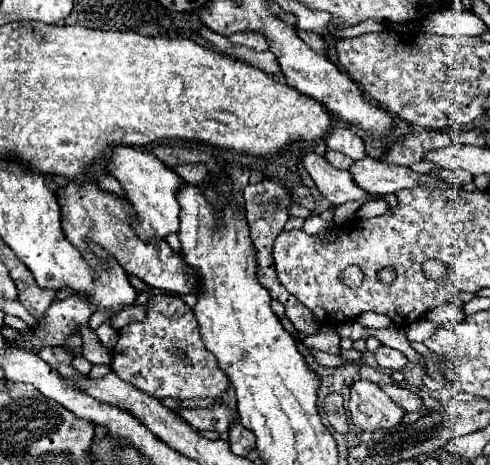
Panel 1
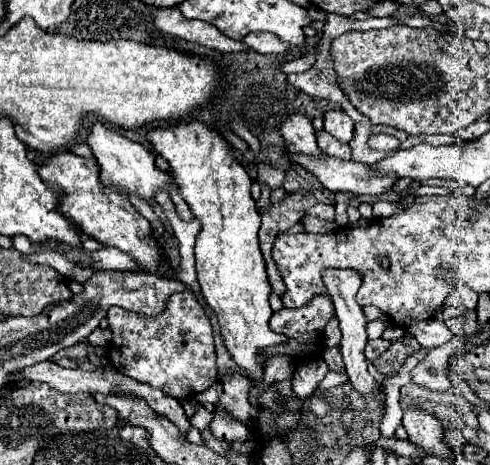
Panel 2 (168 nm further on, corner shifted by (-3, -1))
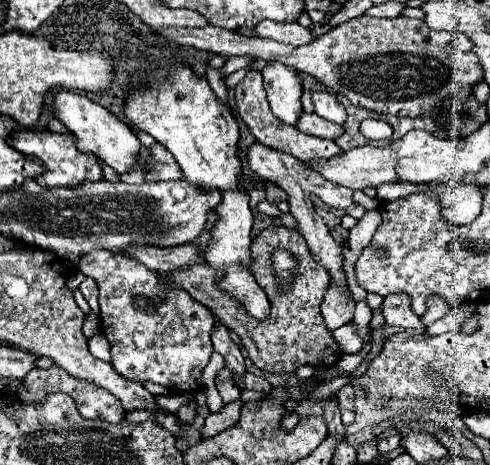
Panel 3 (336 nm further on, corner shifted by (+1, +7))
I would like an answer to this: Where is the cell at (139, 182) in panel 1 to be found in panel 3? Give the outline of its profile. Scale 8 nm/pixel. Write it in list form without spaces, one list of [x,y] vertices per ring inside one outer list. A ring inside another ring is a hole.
[[[58,92],[56,94],[56,112],[58,112],[58,120],[76,136],[76,144],[78,150],[84,154],[94,154],[96,158],[100,158],[104,164],[108,164],[110,168],[114,168],[118,174],[130,172],[136,162],[138,162],[138,152],[140,152],[140,140],[136,138],[136,134],[124,124],[120,122],[112,112],[108,112],[106,108],[102,108],[100,104],[88,100],[82,94],[76,92]]]

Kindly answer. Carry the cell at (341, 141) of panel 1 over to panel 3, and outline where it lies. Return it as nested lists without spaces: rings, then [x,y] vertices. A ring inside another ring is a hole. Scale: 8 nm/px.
[[[312,92],[312,102],[314,102],[314,110],[320,118],[326,118],[334,124],[344,124],[346,122],[346,110],[344,110],[342,104],[338,104],[334,94]]]

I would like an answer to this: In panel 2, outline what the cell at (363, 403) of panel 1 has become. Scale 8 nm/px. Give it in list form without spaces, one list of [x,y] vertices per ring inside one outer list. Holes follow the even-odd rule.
[[[326,268],[322,272],[322,282],[326,286],[326,292],[336,308],[336,318],[340,320],[340,330],[342,330],[342,342],[340,342],[340,350],[342,350],[342,358],[344,358],[344,366],[346,366],[346,374],[350,384],[366,396],[366,400],[370,400],[370,410],[372,416],[378,418],[382,416],[382,406],[380,406],[380,390],[378,390],[378,382],[368,374],[368,364],[364,358],[364,346],[366,346],[366,316],[362,312],[362,306],[356,302],[356,292],[362,284],[362,278],[354,272],[354,270],[338,270],[338,268]]]

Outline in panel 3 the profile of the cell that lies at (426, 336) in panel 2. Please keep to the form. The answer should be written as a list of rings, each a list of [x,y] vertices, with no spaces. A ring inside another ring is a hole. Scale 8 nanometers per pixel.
[[[404,294],[396,296],[386,296],[382,314],[388,326],[400,326],[400,328],[424,328],[424,322],[420,316],[414,316],[410,310],[410,300]]]

